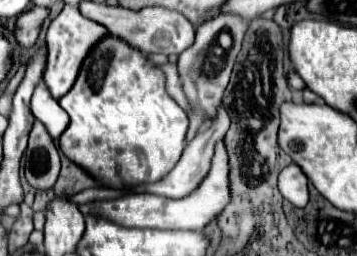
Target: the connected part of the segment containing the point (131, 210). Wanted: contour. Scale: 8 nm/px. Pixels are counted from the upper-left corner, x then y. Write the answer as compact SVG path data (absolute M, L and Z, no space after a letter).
M224 142L216 144L216 154L212 160L212 168L202 184L186 198L172 200L156 194L132 194L122 196L116 200L100 200L79 205L82 214L98 214L106 216L108 222L126 228L158 228L158 230L202 230L208 222L216 218L218 212L230 202L230 188L228 188L228 154Z

